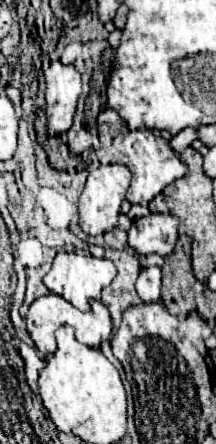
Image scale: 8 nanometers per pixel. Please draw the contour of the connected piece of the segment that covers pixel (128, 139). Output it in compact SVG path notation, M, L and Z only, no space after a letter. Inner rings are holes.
M114 109L100 111L98 135L100 135L100 151L98 151L100 163L104 163L104 165L106 163L120 163L120 165L130 167L130 171L132 171L132 185L126 195L126 199L130 203L148 205L166 185L184 177L188 171L188 167L180 161L180 157L170 147L168 139L164 139L162 135L154 135L148 129L130 131L126 121Z

